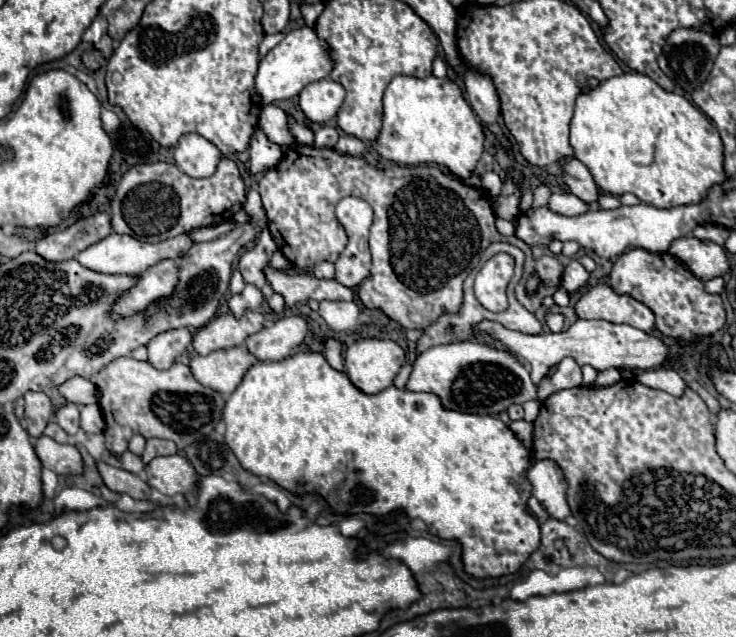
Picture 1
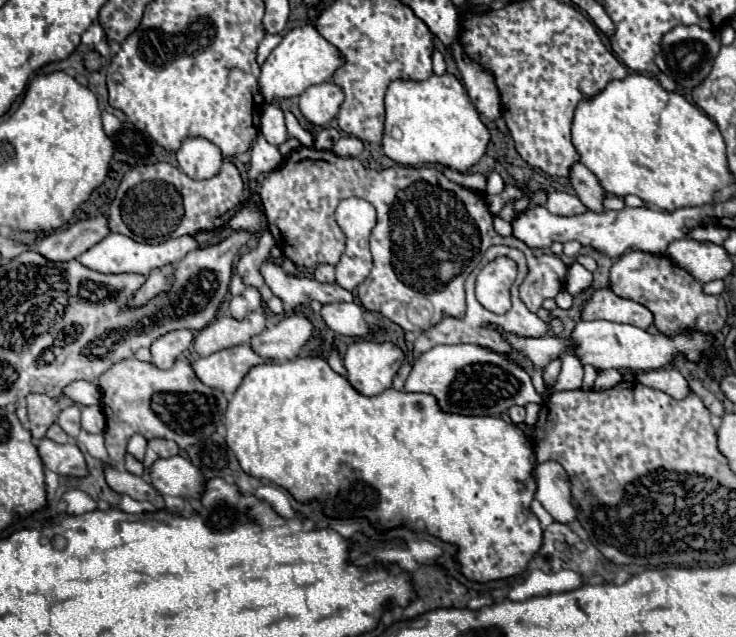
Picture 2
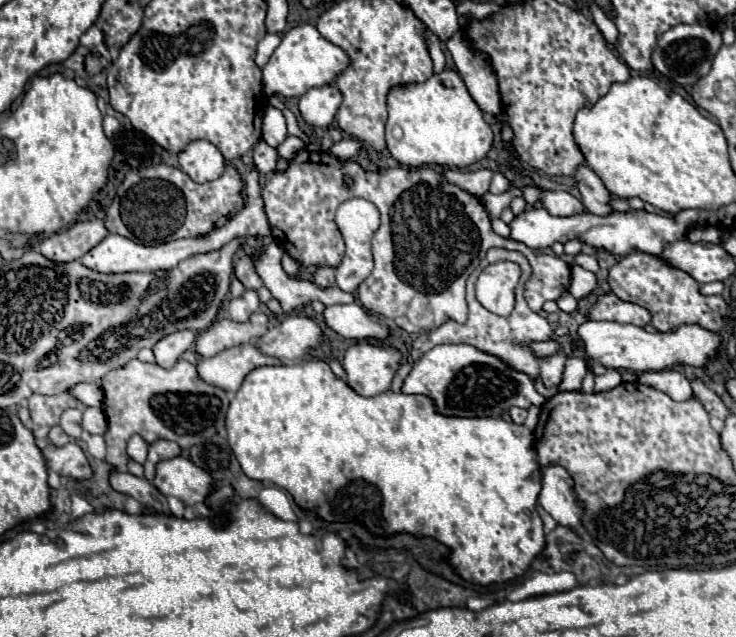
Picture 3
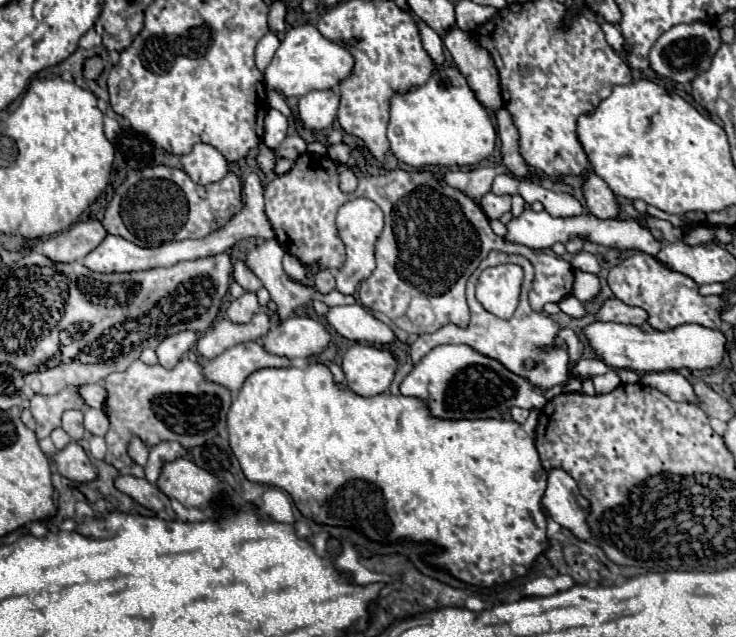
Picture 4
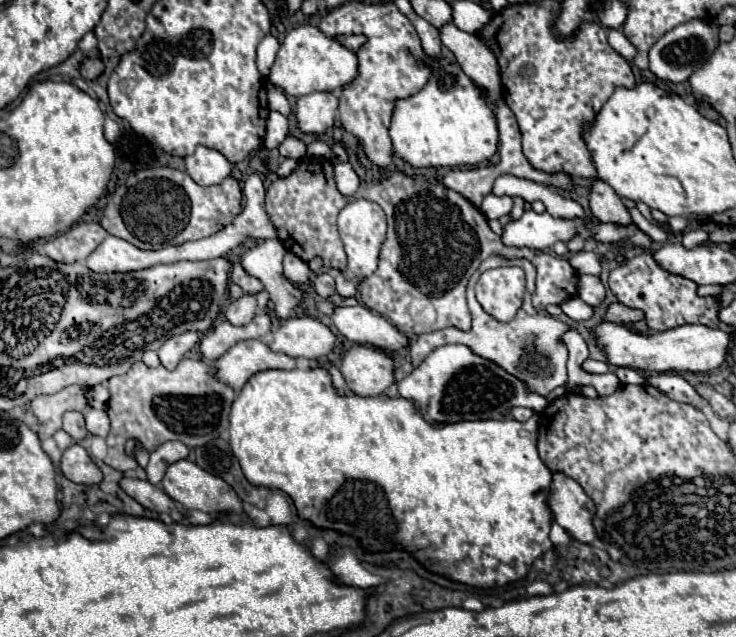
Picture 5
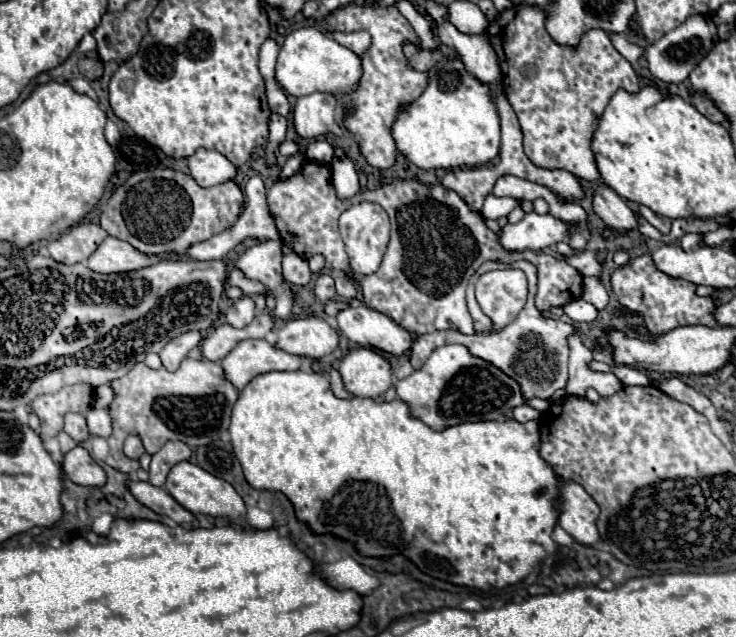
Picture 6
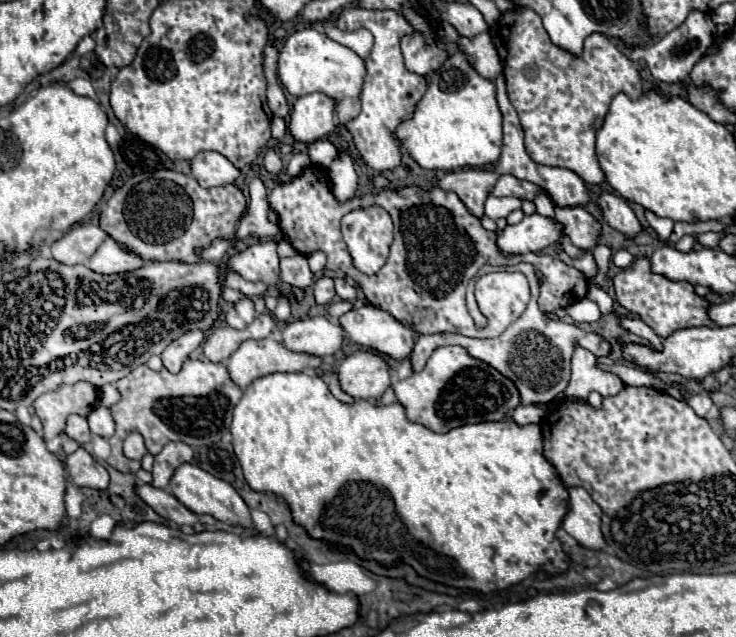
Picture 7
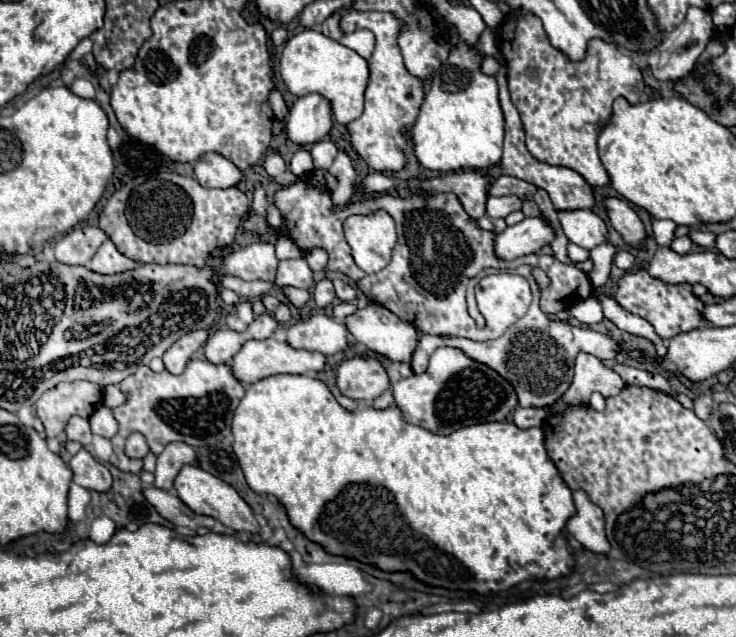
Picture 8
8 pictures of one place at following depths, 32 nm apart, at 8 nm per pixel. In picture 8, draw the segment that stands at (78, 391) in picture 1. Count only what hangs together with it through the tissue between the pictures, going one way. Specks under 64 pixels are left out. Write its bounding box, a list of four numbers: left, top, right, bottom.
[102,386,126,408]

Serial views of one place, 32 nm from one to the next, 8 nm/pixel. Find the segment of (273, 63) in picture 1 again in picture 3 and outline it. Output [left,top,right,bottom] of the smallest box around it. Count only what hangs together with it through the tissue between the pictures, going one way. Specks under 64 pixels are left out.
[262,24,350,98]

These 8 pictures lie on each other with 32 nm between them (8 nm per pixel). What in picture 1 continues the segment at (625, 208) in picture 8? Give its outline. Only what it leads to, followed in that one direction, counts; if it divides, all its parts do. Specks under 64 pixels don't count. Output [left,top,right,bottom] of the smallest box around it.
[562,158,600,204]

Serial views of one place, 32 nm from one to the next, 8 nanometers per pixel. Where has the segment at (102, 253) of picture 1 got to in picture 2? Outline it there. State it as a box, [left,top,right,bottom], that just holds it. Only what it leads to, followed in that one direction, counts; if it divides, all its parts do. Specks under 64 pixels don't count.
[76,234,200,274]

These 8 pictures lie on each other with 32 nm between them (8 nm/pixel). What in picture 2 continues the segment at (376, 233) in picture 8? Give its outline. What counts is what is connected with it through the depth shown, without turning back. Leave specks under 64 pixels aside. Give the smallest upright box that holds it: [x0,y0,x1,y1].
[336,198,376,290]

